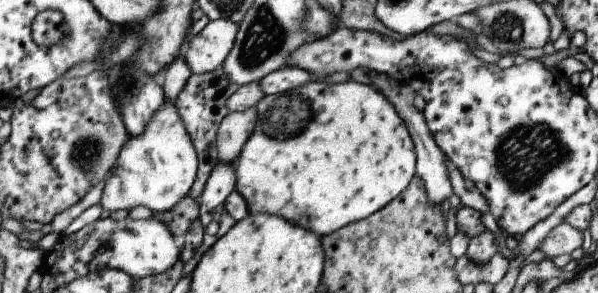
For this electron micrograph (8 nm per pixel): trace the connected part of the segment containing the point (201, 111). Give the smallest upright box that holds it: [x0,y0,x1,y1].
[173,66,239,200]

